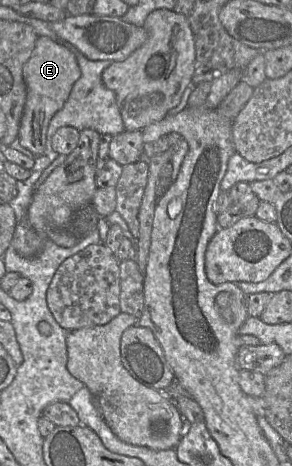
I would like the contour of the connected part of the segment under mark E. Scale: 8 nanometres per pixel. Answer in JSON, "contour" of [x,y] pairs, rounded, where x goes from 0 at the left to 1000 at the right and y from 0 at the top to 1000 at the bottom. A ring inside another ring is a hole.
{"contour":[[[161,77],[127,82],[99,129],[79,142],[92,187],[82,238],[58,303],[120,333],[144,333],[161,307],[161,279],[178,251],[216,230],[277,152],[250,112]]]}

